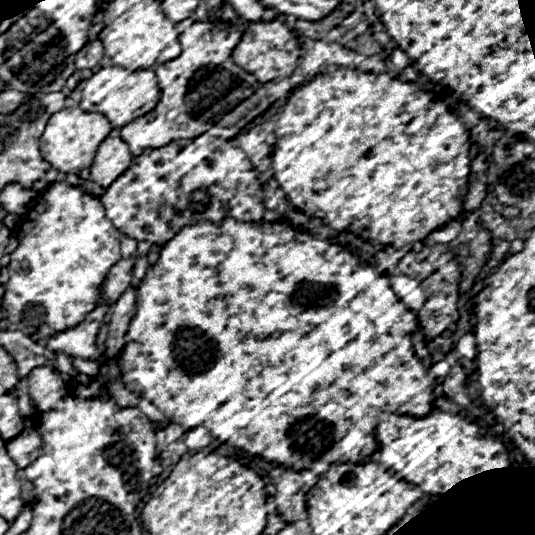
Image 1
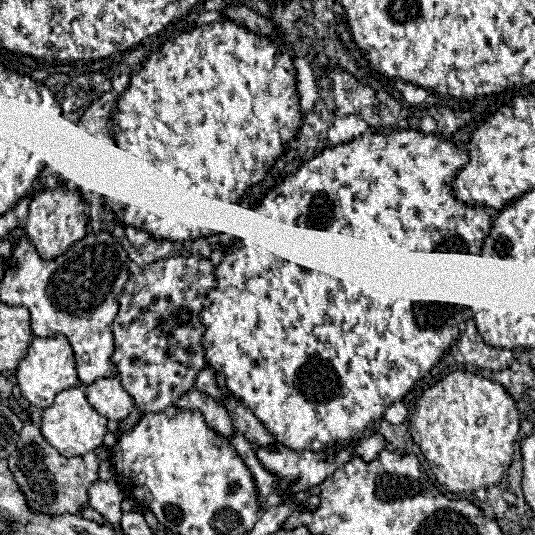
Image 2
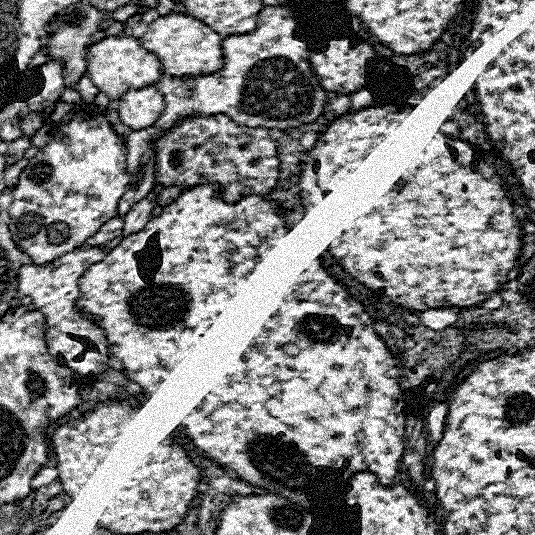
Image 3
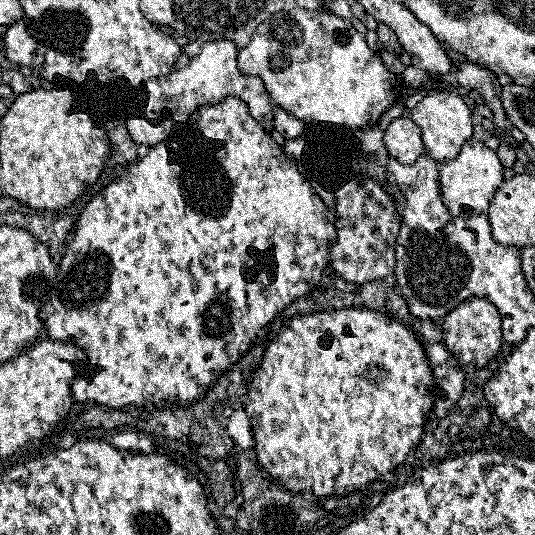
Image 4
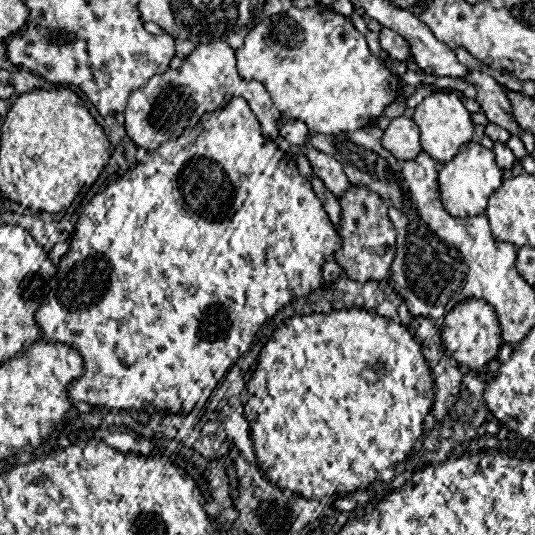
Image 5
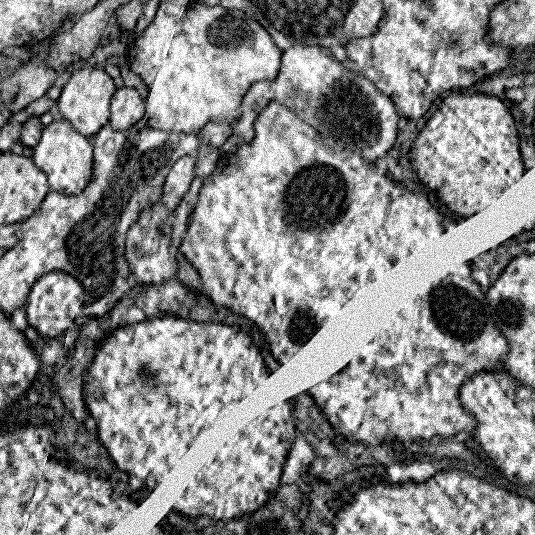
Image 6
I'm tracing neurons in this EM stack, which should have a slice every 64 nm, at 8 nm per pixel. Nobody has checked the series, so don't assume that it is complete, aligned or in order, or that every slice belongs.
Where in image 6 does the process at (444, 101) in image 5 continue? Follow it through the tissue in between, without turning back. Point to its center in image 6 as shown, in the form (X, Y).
(86, 102)

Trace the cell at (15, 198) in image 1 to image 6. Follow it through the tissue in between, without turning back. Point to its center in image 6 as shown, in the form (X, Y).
(81, 40)

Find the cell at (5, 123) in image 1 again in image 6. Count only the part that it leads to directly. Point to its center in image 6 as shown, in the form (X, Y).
(30, 81)

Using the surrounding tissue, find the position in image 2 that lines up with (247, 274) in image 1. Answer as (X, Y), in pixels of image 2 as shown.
(263, 299)

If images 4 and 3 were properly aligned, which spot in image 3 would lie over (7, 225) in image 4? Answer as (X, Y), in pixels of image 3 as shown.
(211, 531)

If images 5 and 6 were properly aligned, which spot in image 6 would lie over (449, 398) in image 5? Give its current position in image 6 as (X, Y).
(68, 400)

